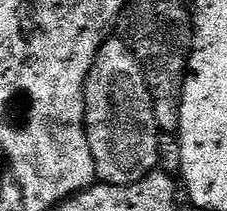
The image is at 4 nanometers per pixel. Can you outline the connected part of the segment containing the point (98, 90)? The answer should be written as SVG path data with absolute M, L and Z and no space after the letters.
M110 36L95 55L95 63L87 75L85 84L85 134L91 147L91 155L95 159L98 178L104 184L134 185L160 166L163 133L159 128L159 121L157 125L153 101L155 102L155 94L149 88L141 62L120 36Z

